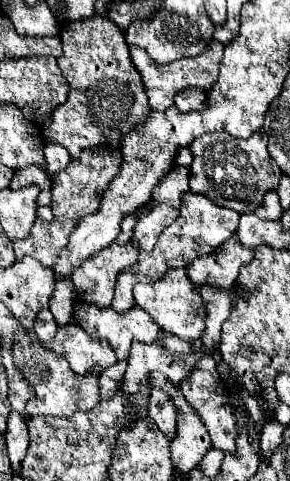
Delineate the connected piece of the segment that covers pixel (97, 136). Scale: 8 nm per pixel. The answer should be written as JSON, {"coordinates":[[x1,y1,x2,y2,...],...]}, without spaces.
{"coordinates":[[83,17,77,21,61,25,61,39,63,39,63,55,57,59,59,69,63,77,69,83,69,97,63,105,59,105,53,113,53,119,43,125,43,135,47,141,57,141,67,147,71,157,79,157,83,147,95,147,95,145,113,145,119,147,123,133,135,125,135,121,141,121,147,117,149,101,143,93,143,81,139,81,139,73,133,67,129,59,129,47,125,43,123,31,105,17]]}

